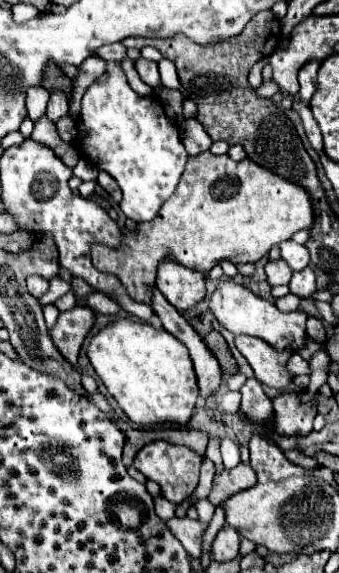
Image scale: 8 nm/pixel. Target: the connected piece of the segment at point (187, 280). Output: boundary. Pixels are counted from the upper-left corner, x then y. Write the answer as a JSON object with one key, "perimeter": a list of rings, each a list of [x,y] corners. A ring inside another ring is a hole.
{"perimeter":[[[166,257],[158,265],[156,287],[176,307],[188,309],[204,297],[204,275]]]}

